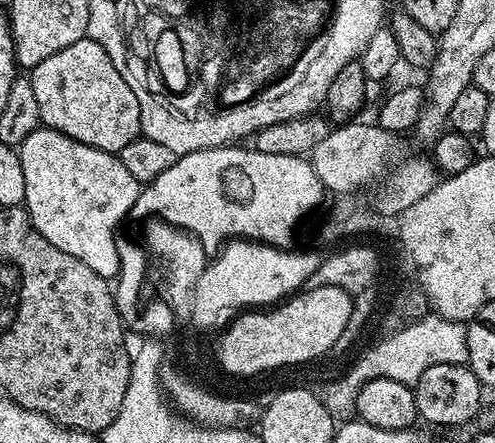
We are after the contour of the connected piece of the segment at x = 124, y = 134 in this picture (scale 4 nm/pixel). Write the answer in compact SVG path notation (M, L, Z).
M84 38L73 42L73 46L65 46L65 50L57 50L57 54L45 58L45 62L37 62L37 66L30 69L29 79L37 97L42 127L57 130L77 142L85 142L85 146L116 154L140 136L141 106L137 106L133 90L129 90L125 78L121 78L117 66L113 66L109 54L105 54L97 42Z

